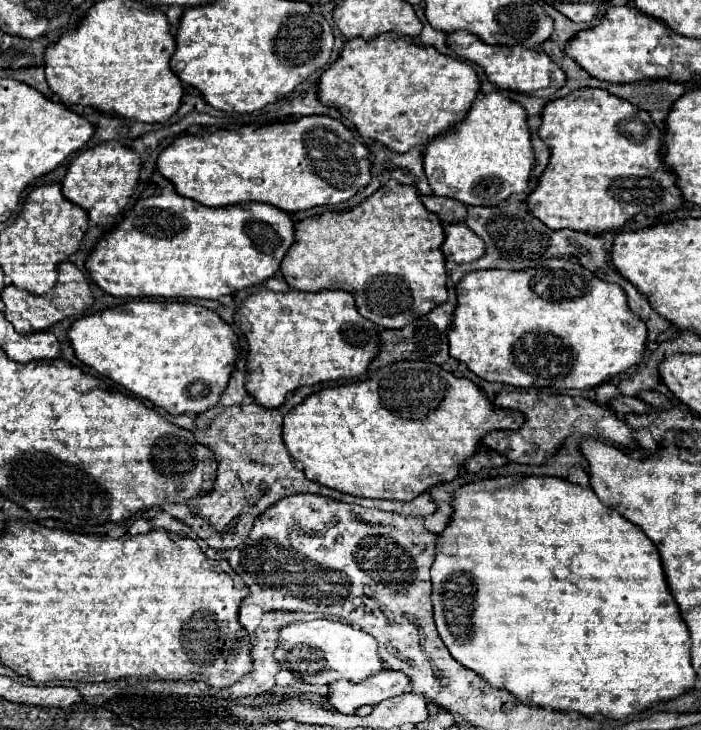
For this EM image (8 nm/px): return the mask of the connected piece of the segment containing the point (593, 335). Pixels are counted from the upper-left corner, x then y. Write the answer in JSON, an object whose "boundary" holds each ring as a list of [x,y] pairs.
{"boundary":[[[553,258],[549,260],[549,268],[527,268],[519,272],[511,270],[475,270],[467,272],[457,286],[457,308],[453,314],[453,324],[447,332],[449,338],[449,352],[453,358],[465,362],[473,374],[489,382],[503,382],[517,388],[555,388],[555,390],[569,390],[569,388],[597,388],[611,378],[625,374],[629,368],[639,364],[645,354],[647,346],[647,326],[641,318],[633,316],[631,308],[627,306],[627,296],[621,286],[605,282],[597,278],[591,270],[583,268],[577,260],[571,258]]]}

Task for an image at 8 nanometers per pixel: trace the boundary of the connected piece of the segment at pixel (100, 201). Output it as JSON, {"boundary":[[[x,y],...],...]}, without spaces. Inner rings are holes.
{"boundary":[[[111,140],[79,152],[71,160],[65,180],[61,182],[61,188],[69,202],[87,210],[93,224],[109,226],[115,222],[115,216],[125,208],[127,200],[135,192],[139,184],[139,168],[141,168],[139,154]]]}

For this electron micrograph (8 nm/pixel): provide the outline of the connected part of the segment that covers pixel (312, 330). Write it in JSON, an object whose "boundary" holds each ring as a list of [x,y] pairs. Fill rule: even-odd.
{"boundary":[[[259,290],[257,294],[249,296],[243,306],[235,312],[235,324],[239,324],[249,344],[245,388],[251,396],[255,396],[257,404],[267,408],[279,408],[287,400],[287,394],[291,394],[299,386],[313,386],[341,378],[363,378],[369,370],[369,364],[379,354],[381,344],[377,326],[371,320],[365,320],[357,312],[353,296],[341,290],[319,294],[301,290]]]}

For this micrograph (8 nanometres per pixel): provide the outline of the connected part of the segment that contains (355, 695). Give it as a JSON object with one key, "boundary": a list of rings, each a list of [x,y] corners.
{"boundary":[[[381,670],[377,676],[369,676],[369,680],[349,684],[345,680],[333,682],[329,688],[329,704],[343,712],[343,714],[353,714],[359,706],[363,704],[379,704],[381,700],[405,694],[409,690],[411,682],[405,674],[393,672],[393,670]]]}

